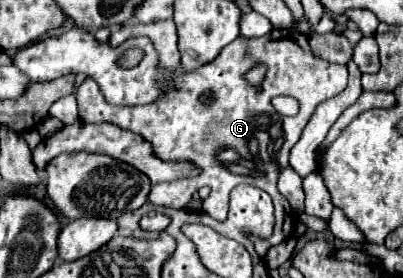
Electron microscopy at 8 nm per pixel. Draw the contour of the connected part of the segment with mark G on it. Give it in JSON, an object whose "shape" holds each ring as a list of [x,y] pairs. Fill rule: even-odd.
{"shape":[[[172,19],[168,21],[154,21],[154,23],[132,23],[132,25],[122,25],[120,29],[116,29],[110,35],[110,43],[112,47],[120,45],[124,39],[128,39],[130,35],[148,35],[152,39],[152,43],[156,43],[156,51],[160,53],[160,67],[168,69],[168,91],[164,93],[164,99],[160,99],[160,103],[150,103],[148,107],[112,107],[110,103],[104,103],[104,97],[100,95],[100,89],[96,87],[94,81],[84,81],[78,91],[76,91],[76,101],[78,101],[78,111],[80,111],[80,121],[84,123],[112,123],[116,127],[122,127],[126,131],[138,133],[142,135],[146,141],[152,143],[154,153],[160,159],[166,161],[180,161],[180,159],[190,159],[194,161],[202,173],[198,177],[190,177],[190,179],[178,179],[172,183],[162,183],[162,185],[154,185],[148,201],[152,201],[154,205],[168,205],[168,207],[186,207],[192,199],[192,191],[198,183],[198,187],[208,185],[212,189],[212,193],[208,195],[208,199],[202,203],[202,211],[208,213],[210,217],[218,219],[218,221],[226,221],[228,215],[228,199],[230,199],[230,191],[238,185],[238,183],[248,183],[254,185],[258,189],[268,191],[268,195],[272,195],[274,205],[274,215],[276,215],[276,223],[274,223],[274,233],[268,239],[252,239],[256,251],[260,257],[266,255],[266,251],[272,245],[282,243],[284,239],[288,239],[294,231],[296,225],[296,217],[294,211],[288,203],[288,199],[284,195],[280,195],[276,183],[278,183],[278,173],[282,169],[288,167],[288,153],[294,145],[294,141],[300,139],[302,129],[306,127],[306,123],[310,121],[310,115],[314,113],[314,109],[330,99],[332,95],[338,95],[342,89],[345,89],[348,81],[348,69],[346,65],[336,65],[330,61],[324,61],[320,57],[316,57],[308,45],[308,37],[302,35],[296,29],[274,29],[268,35],[260,37],[260,39],[248,39],[248,43],[244,43],[244,39],[236,39],[230,45],[226,45],[222,49],[222,53],[208,65],[200,67],[200,71],[194,71],[192,75],[184,75],[180,71],[180,53],[178,53],[178,33],[176,33],[176,23]],[[256,65],[266,65],[266,75],[264,81],[260,83],[260,91],[256,91],[254,85],[250,85],[244,79],[244,73],[250,71]],[[276,95],[292,95],[294,99],[298,99],[300,103],[300,113],[296,117],[284,117],[280,113],[274,111],[270,99]]]}

